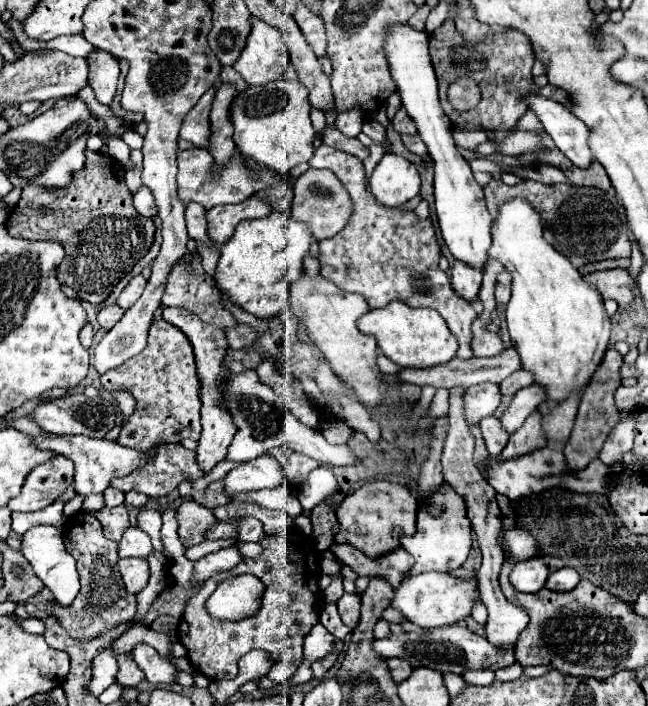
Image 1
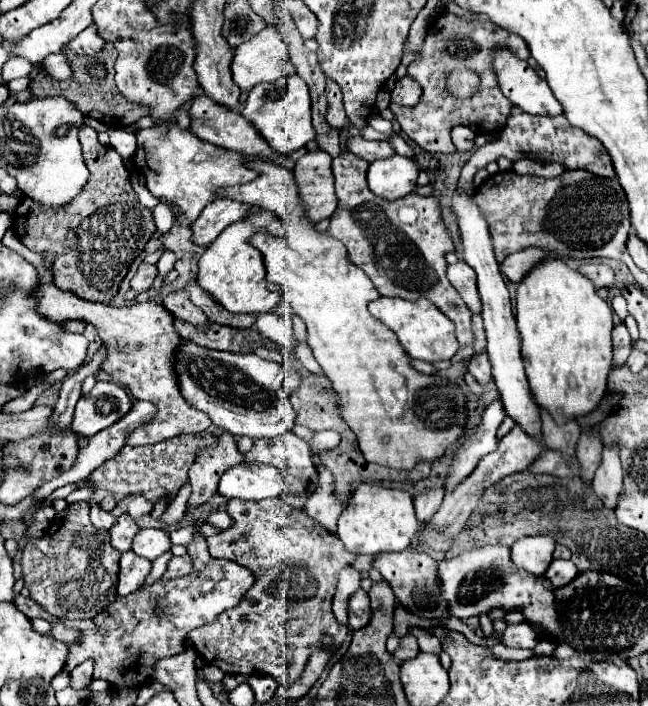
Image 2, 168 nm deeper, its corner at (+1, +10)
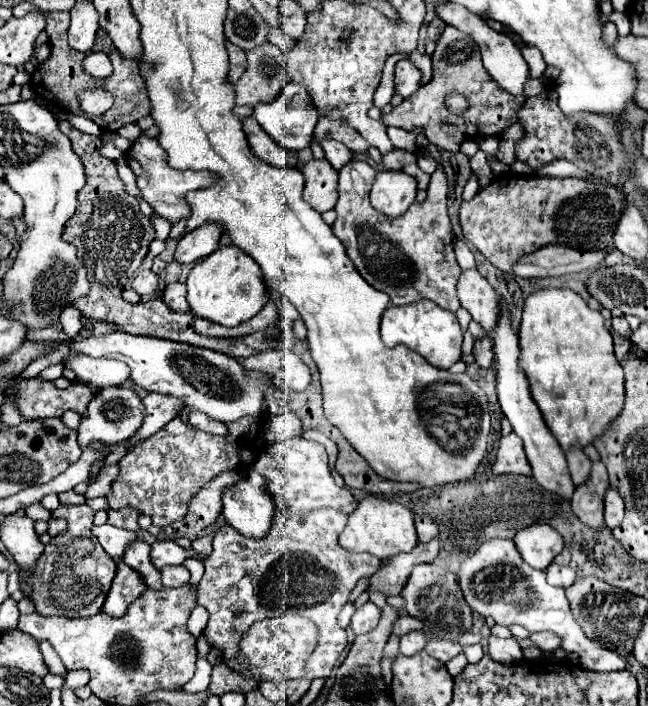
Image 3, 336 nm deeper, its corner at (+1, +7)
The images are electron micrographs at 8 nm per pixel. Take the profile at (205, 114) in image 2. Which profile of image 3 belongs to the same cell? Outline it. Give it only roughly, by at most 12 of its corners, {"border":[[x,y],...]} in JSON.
{"border":[[245,118],[253,154],[278,168],[295,167],[298,153],[275,144],[255,118]]}

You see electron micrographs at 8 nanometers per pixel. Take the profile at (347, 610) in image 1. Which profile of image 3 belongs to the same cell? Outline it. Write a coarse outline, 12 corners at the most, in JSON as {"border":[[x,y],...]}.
{"border":[[373,602],[355,610],[351,628],[367,634],[377,628],[381,610]]}

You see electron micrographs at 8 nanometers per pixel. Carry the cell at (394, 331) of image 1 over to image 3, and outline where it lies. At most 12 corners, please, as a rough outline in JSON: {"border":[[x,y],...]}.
{"border":[[431,300],[389,304],[385,346],[405,344],[429,364],[461,360],[463,332],[453,312]]}

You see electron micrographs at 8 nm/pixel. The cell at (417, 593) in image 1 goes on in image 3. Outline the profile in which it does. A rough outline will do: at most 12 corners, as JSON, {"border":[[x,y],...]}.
{"border":[[513,540],[483,542],[457,578],[473,612],[551,630],[587,670],[625,668],[585,636],[565,590]]}

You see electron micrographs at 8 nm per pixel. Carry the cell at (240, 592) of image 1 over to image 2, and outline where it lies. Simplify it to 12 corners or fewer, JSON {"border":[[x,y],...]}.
{"border":[[209,557],[195,573],[119,597],[65,669],[95,659],[111,689],[143,685],[189,629],[241,603],[255,575]]}

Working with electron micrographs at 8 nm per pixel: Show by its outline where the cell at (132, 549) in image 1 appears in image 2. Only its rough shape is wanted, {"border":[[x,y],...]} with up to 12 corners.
{"border":[[139,529],[133,551],[149,561],[169,551],[169,533]]}

